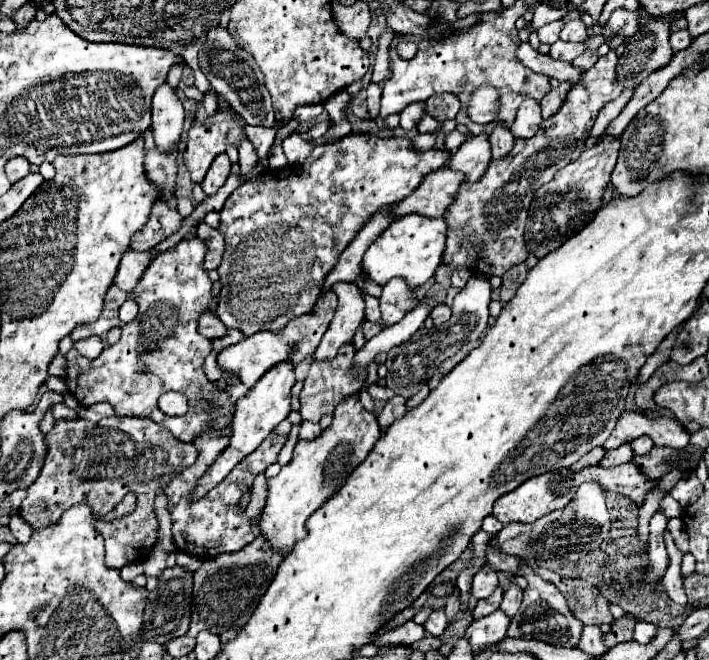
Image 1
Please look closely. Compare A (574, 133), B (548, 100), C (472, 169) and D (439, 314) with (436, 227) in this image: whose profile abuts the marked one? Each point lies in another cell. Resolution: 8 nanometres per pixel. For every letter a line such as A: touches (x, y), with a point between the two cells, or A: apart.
A: touches (445, 239)
B: apart
C: apart
D: apart

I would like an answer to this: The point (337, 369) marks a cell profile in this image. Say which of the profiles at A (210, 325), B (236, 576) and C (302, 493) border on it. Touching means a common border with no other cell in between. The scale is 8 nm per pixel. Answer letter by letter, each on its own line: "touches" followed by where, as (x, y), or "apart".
A: apart
B: apart
C: touches (343, 399)

